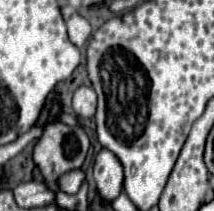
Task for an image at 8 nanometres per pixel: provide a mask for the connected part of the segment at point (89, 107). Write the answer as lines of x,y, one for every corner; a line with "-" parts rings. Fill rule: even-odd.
81,85
75,95
73,95
73,111
77,117
89,119
95,115
95,107
97,107
97,93
93,91
93,87

